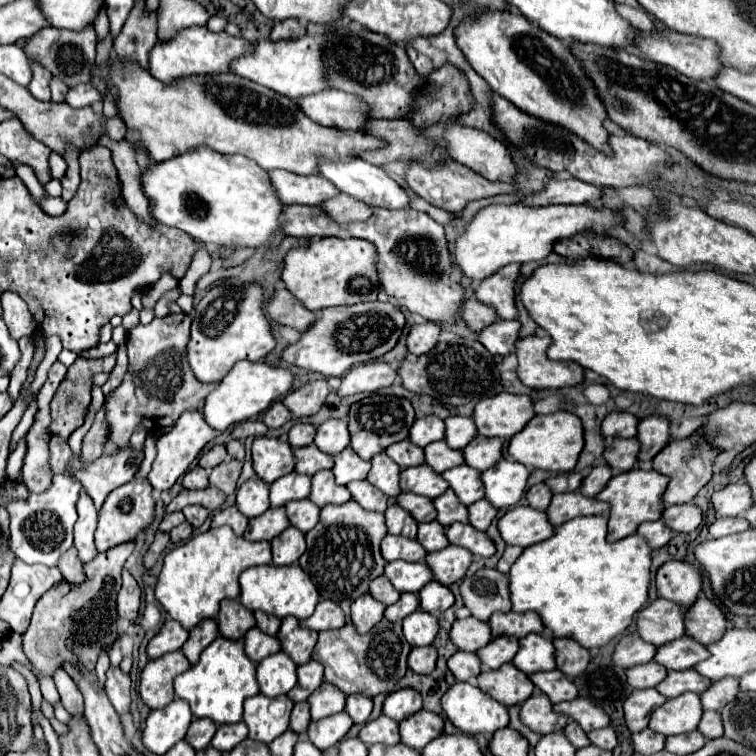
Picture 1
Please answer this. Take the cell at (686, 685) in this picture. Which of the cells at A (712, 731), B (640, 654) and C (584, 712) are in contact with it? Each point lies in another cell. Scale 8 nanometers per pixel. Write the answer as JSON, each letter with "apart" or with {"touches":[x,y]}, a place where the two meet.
{"A":"apart","B":"apart","C":"apart"}

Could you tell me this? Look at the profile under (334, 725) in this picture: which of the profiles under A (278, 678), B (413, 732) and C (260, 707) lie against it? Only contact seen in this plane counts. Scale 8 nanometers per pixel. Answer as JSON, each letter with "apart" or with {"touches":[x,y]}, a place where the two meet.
{"A":"apart","B":"apart","C":"apart"}

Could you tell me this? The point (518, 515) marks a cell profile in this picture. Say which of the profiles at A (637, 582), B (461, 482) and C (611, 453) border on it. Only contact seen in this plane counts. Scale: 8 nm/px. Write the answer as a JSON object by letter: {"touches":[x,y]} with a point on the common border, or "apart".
{"A":{"touches":[543,540]},"B":"apart","C":"apart"}

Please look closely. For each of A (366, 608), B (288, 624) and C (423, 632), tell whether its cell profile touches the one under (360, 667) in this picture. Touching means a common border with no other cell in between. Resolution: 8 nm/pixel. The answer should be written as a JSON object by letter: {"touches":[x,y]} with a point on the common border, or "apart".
{"A":{"touches":[365,632]},"B":{"touches":[314,645]},"C":{"touches":[404,635]}}

